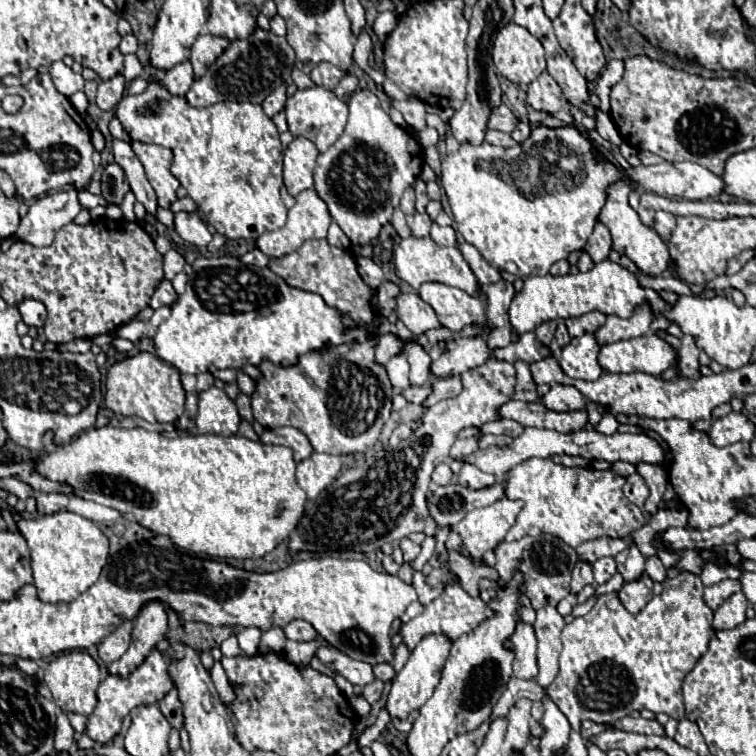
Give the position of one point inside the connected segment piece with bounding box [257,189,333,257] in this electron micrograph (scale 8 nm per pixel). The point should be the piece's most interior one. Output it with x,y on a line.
309,218

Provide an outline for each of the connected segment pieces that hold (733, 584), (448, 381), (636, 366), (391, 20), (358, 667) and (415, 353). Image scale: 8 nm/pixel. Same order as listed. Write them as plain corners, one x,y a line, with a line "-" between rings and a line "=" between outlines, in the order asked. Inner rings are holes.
723,579
721,583
715,583
711,587
705,587
705,593
703,593
703,599
705,603
715,611
725,599
729,599
733,593
741,591
741,585
739,581
733,581
733,579
=
439,377
435,379
435,383
431,385
433,393
429,395
429,399
423,403
425,407
431,407
435,405
437,401
443,401
443,399
451,399
455,395
459,395
459,391
463,389
461,385
461,379
459,377
=
655,333
607,343
599,353
599,365
609,373
643,371
649,375
661,375
677,361
677,351
=
393,11
379,13
375,19
375,25
373,25
373,31
377,37
387,37
395,29
395,23
397,23
397,13
393,13
=
321,645
321,649
317,651
317,657
333,671
341,673
349,683
353,685
367,685
367,683
373,683
375,681
375,675
373,675
373,667
369,663
363,663
363,661
357,661
357,659
351,659
349,655
329,647
329,645
=
397,321
397,335
403,339
405,343
405,357
411,365
411,385
427,385
433,381
431,375
431,355
425,351
423,345
417,343
417,339
413,337
413,333
401,323

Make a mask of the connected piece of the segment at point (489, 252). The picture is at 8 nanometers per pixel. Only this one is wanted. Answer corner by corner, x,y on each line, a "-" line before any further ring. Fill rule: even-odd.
577,127
541,129
541,147
533,147
533,153
525,153
521,145
515,147
495,147
491,143
471,145
461,143
461,151
443,157
441,161
441,185
447,193
449,207
453,211
455,227
461,237
475,245
483,259
497,271
513,273
521,279
531,275
547,275
551,265
567,259
573,251
583,251
585,243
599,219
599,211
607,201
607,187
611,183
625,181
643,187
647,193
683,197
689,201
715,199
723,193
723,179
699,163
659,163
659,165
637,165
621,169
607,159
601,159
593,143

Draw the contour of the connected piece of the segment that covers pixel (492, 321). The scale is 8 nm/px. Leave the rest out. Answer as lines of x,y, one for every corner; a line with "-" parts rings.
499,281
483,287
487,295
487,335
485,343
491,347
501,347
511,341
511,323
509,323
509,305
515,297
515,289
507,281

